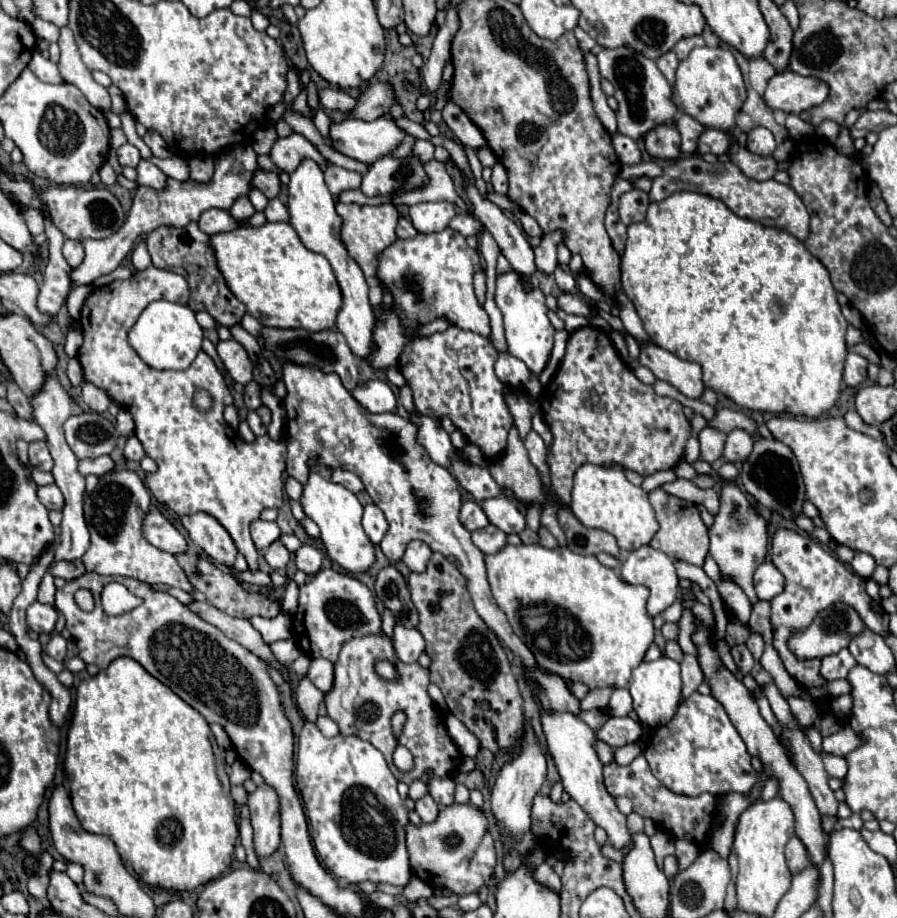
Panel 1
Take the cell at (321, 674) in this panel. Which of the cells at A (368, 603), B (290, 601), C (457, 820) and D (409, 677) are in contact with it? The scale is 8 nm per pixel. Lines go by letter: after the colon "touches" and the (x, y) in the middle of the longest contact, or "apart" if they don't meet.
A: touches (324, 658)
B: apart
C: apart
D: touches (333, 679)

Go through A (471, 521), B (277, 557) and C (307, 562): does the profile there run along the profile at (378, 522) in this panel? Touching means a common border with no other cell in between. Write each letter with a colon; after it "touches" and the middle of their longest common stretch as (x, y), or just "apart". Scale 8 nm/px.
A: apart
B: apart
C: apart

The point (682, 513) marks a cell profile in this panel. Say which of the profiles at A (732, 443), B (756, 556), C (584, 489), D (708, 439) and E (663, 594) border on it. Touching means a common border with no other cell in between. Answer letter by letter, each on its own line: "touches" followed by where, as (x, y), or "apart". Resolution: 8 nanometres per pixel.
A: apart
B: touches (709, 540)
C: touches (655, 517)
D: apart
E: touches (662, 552)

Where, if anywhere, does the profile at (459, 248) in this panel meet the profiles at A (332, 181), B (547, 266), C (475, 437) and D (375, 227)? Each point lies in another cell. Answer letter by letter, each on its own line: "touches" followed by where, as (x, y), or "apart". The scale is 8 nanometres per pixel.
A: apart
B: apart
C: touches (469, 330)
D: touches (376, 264)

